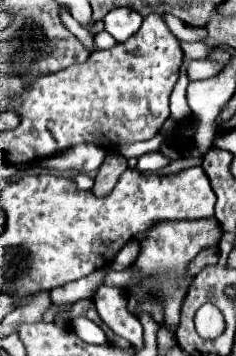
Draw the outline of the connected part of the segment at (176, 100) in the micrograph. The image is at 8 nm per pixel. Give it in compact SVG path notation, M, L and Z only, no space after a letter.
M184 61L177 83L170 96L170 117L176 121L181 121L191 114L191 110L186 100L186 89L189 84L187 77L187 62Z

